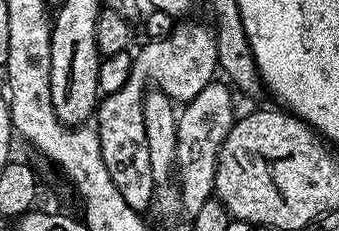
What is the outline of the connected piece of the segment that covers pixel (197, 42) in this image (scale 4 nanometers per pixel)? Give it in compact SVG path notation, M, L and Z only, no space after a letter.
M181 21L167 37L148 40L133 60L131 77L127 85L115 93L104 96L98 102L95 112L95 126L99 133L99 145L103 153L103 165L115 181L115 189L123 196L123 201L131 209L145 213L155 203L155 188L151 177L151 153L147 153L147 129L143 125L143 101L145 92L150 90L149 79L154 79L160 90L169 94L169 98L184 105L199 93L208 83L214 82L218 74L217 37L212 26L204 27L201 23Z

